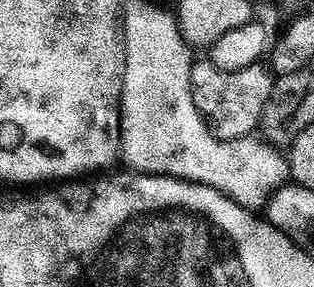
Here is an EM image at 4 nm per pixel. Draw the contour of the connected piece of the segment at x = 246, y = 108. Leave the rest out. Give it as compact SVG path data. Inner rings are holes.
M197 60L191 68L195 108L199 108L213 135L222 142L236 142L238 138L250 137L260 127L261 113L273 90L274 81L274 75L261 64L239 68L239 72L223 72L217 70L211 61Z

